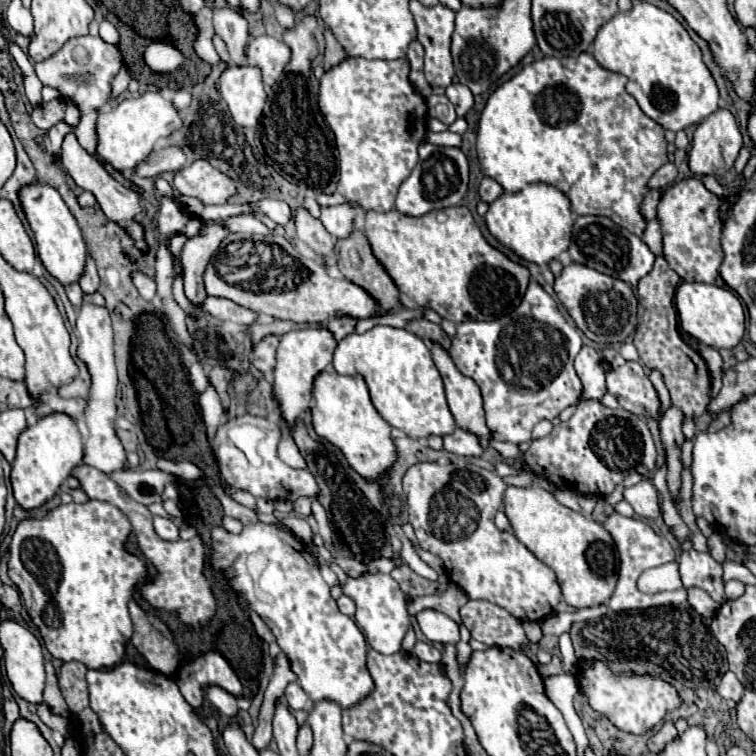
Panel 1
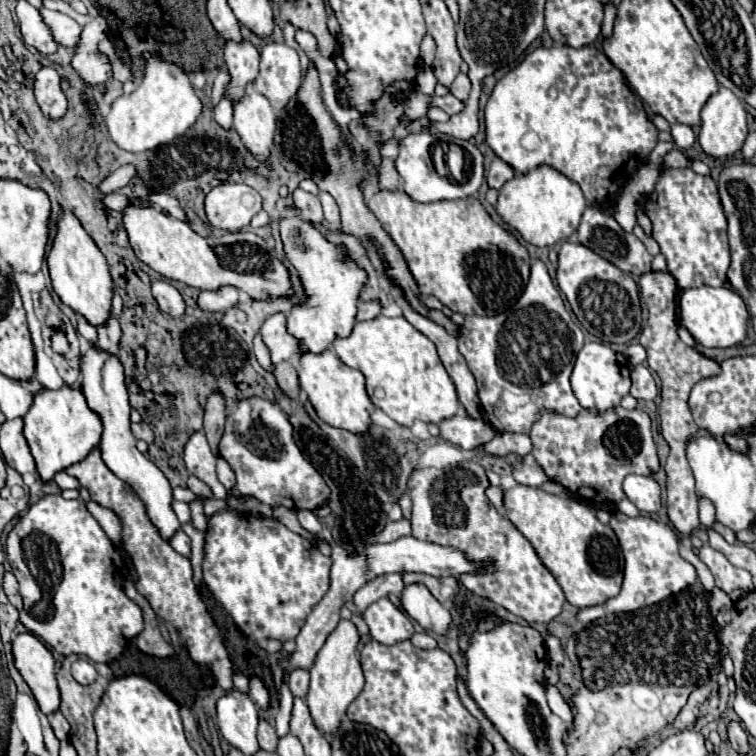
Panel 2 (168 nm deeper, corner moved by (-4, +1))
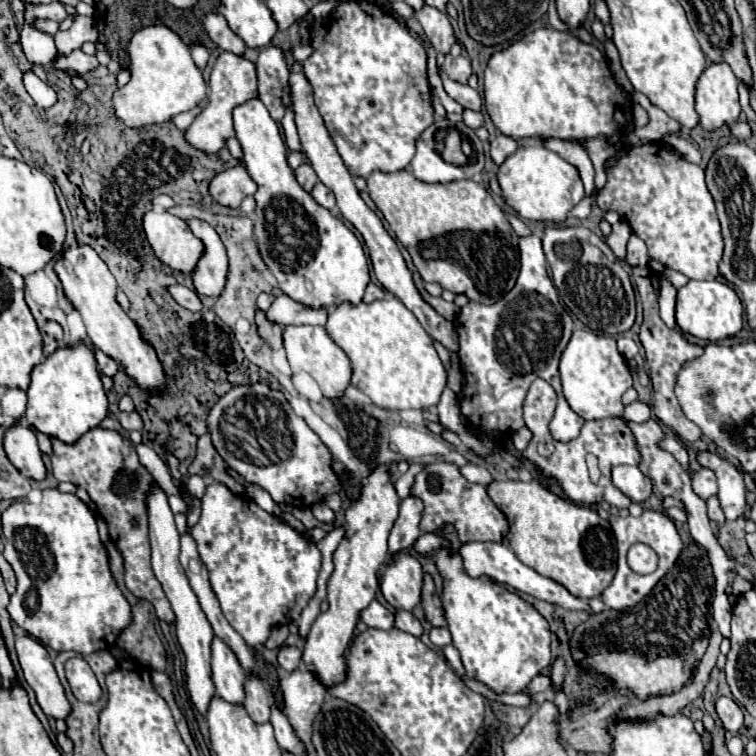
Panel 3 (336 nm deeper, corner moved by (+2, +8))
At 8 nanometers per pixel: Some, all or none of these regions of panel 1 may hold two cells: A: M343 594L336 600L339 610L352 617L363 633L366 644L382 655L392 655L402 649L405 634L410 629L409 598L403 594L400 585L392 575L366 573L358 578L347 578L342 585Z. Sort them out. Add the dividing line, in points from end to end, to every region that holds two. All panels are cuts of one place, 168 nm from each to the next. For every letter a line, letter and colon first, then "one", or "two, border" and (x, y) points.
A: two, border (343, 594), (346, 594), (355, 604), (354, 617)

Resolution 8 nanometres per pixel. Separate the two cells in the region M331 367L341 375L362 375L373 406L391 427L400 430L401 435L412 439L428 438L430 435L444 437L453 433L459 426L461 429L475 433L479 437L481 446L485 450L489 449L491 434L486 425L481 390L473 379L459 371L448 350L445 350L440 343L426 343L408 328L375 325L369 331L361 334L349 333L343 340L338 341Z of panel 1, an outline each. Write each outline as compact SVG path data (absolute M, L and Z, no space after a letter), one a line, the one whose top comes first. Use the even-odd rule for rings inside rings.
M375 325L361 334L349 333L338 341L331 367L341 375L362 375L373 406L391 427L400 430L401 435L412 439L430 435L444 437L457 427L430 347L408 328Z
M430 342L428 346L433 362L443 379L449 410L455 418L456 425L475 433L479 437L481 446L485 450L489 449L491 434L486 425L483 398L479 386L473 379L459 371L448 350L445 350L440 343Z

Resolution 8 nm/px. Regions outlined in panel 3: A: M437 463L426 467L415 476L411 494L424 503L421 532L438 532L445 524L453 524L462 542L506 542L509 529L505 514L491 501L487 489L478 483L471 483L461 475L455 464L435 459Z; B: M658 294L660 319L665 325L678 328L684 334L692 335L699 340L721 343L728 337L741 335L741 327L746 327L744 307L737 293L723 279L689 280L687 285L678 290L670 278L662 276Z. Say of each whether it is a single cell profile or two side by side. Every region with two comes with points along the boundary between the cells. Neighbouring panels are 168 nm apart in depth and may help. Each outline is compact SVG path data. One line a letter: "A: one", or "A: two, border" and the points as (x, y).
A: one
B: two, border (678, 290), (674, 314), (676, 327)

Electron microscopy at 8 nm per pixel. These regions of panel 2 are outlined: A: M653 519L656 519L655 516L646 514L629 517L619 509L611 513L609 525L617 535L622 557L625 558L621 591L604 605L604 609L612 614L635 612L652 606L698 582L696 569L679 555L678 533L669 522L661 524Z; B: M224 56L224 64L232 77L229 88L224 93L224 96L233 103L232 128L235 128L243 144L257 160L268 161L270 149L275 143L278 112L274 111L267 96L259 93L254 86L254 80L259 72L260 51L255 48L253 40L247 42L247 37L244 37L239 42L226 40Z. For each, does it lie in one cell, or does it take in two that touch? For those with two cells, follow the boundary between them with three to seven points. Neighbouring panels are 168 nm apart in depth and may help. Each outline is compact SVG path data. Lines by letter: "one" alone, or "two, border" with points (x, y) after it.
A: one
B: two, border (253, 83), (247, 84), (240, 96), (232, 101)

